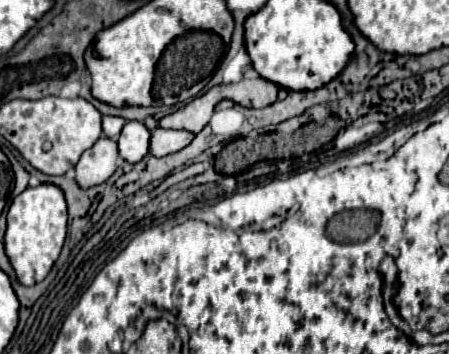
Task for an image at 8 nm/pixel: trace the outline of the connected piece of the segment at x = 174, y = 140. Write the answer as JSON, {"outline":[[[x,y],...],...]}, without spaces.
{"outline":[[[156,128],[152,132],[152,138],[150,138],[150,154],[152,156],[168,156],[168,154],[174,154],[182,148],[186,148],[190,142],[192,142],[194,134],[186,132],[186,130],[162,130],[162,128]]]}

